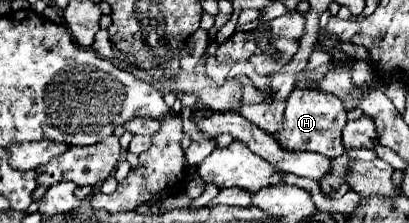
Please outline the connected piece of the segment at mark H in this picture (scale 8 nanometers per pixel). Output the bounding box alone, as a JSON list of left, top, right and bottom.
[274,89,346,159]

